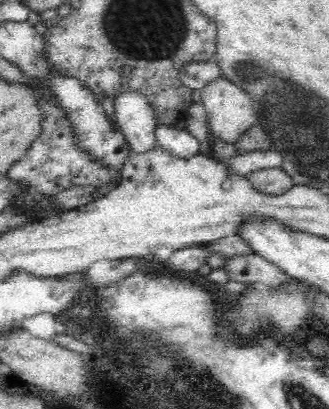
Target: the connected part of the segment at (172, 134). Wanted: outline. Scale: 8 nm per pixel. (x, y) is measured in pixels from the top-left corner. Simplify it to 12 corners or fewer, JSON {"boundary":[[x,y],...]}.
{"boundary":[[158,123],[156,140],[177,158],[205,151],[189,131]]}

